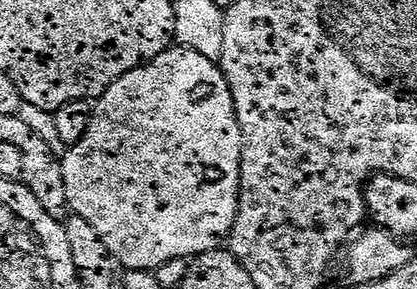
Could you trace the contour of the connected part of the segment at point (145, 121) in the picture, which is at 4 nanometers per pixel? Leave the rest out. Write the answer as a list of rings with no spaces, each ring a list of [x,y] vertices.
[[[180,45],[169,47],[163,54],[156,56],[144,66],[129,70],[111,84],[94,102],[92,124],[88,124],[88,132],[76,145],[69,147],[61,157],[64,168],[64,188],[68,188],[68,204],[77,217],[88,220],[100,240],[104,240],[104,248],[113,256],[115,263],[123,271],[158,270],[168,260],[185,258],[193,260],[200,254],[207,254],[219,249],[229,239],[234,221],[238,215],[238,197],[240,196],[240,164],[242,163],[242,133],[236,120],[232,92],[228,88],[228,80],[222,74],[218,62],[208,60],[208,56],[200,56],[200,52],[192,52]]]

